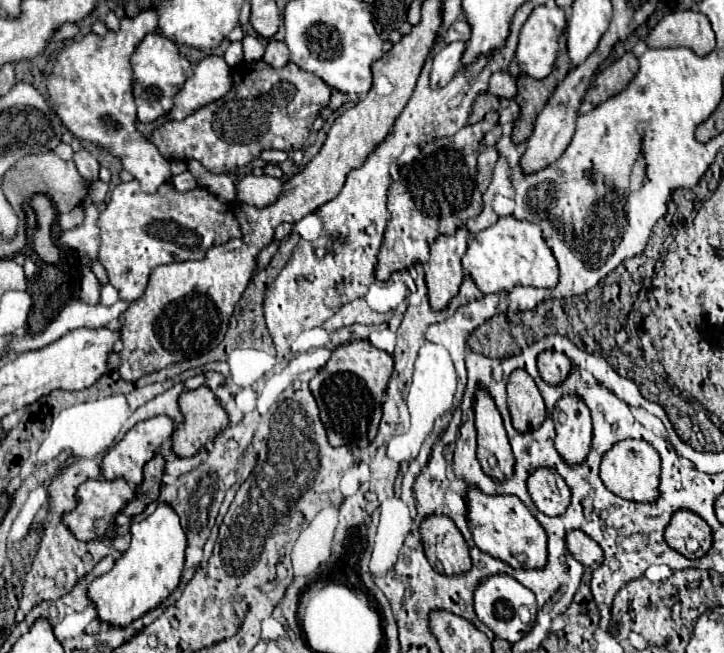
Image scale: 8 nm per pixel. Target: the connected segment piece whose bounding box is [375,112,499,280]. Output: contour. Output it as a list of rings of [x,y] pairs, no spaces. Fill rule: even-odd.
[[[487,112],[477,124],[461,128],[451,138],[435,140],[421,150],[415,164],[409,164],[401,172],[401,180],[389,188],[389,212],[391,220],[385,230],[385,240],[379,252],[375,268],[377,280],[389,280],[391,274],[407,270],[409,266],[429,262],[429,246],[439,236],[451,236],[463,228],[471,218],[477,218],[483,210],[481,192],[475,182],[479,140],[499,120],[497,112]]]

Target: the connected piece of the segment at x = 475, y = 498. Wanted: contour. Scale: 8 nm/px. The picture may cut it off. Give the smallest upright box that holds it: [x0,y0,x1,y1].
[467,488,547,570]

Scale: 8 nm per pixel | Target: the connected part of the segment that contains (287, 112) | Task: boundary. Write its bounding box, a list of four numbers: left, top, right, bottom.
[151,60,331,174]

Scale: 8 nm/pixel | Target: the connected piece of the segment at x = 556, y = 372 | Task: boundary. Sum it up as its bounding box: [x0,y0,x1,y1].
[537,352,571,386]

